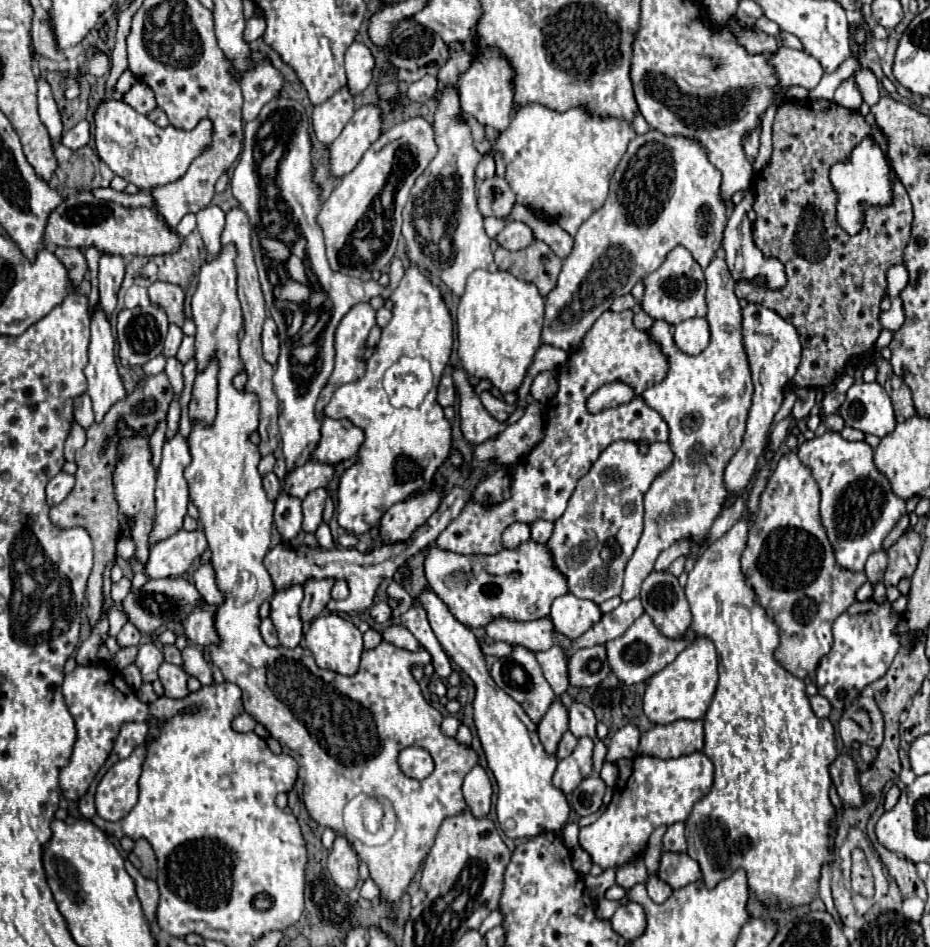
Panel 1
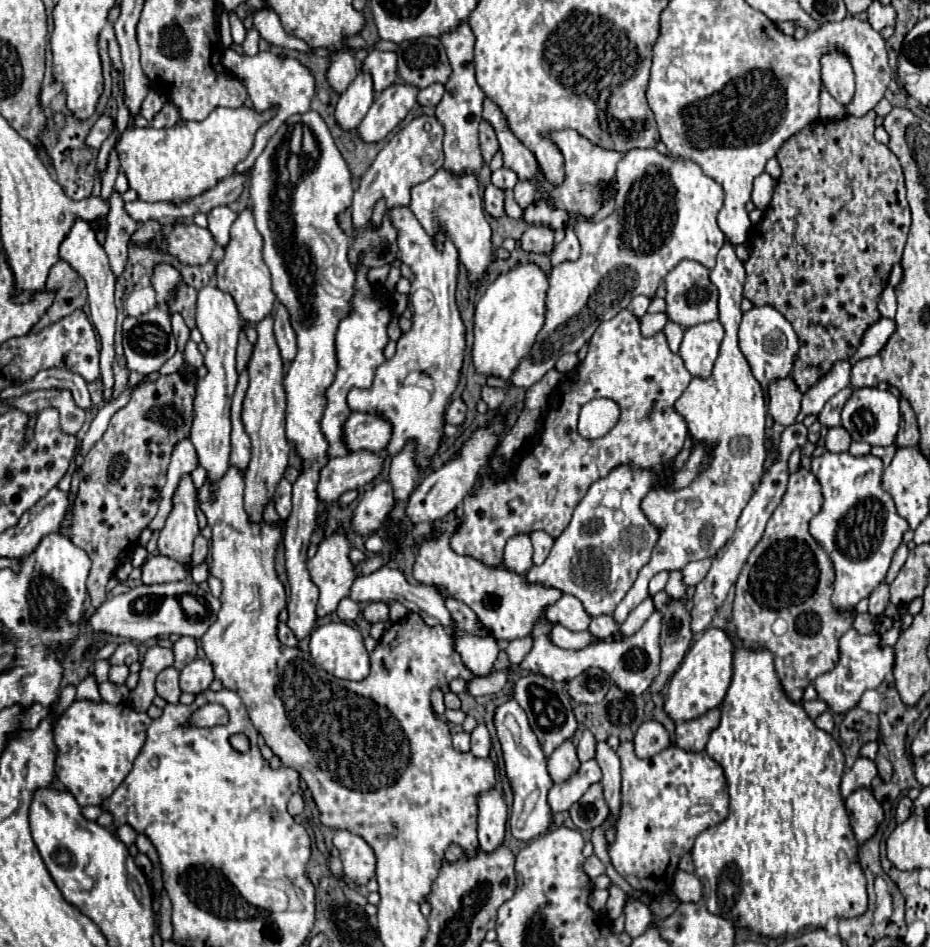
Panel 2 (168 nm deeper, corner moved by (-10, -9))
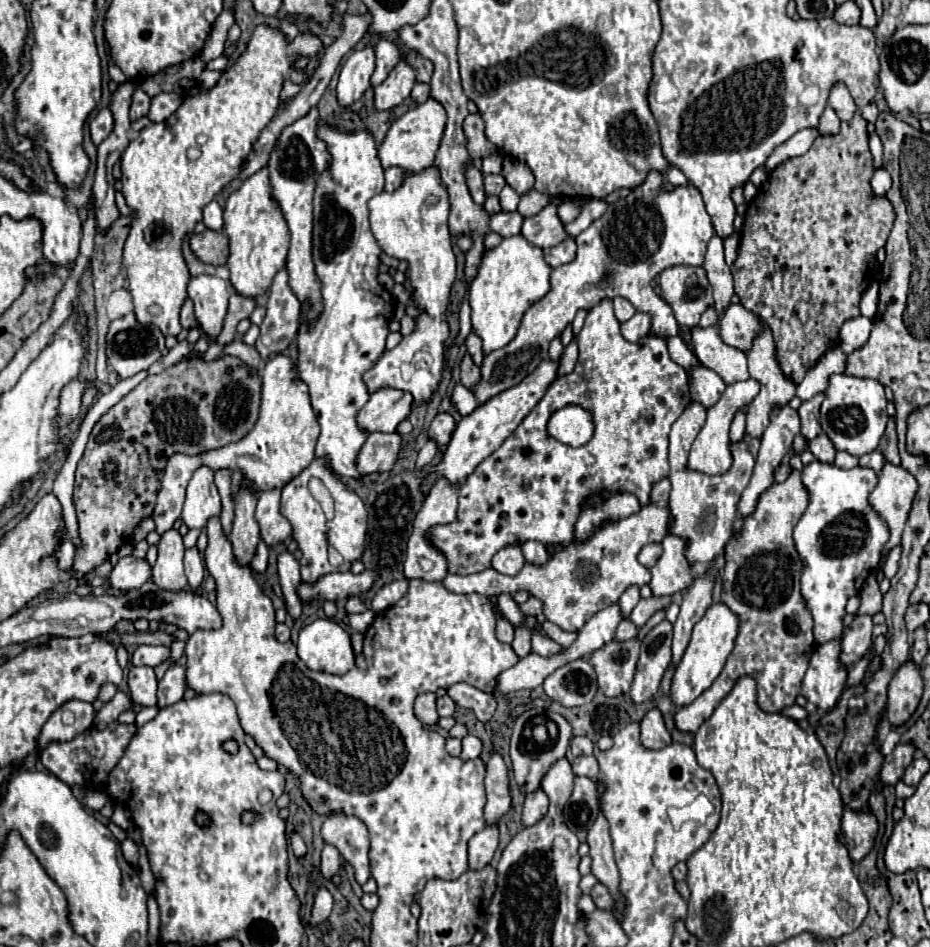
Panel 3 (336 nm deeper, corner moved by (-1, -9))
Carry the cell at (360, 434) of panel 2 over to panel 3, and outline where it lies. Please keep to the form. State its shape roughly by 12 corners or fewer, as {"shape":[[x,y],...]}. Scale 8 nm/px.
{"shape":[[384,388],[358,412],[358,426],[394,432],[412,412],[412,396]]}

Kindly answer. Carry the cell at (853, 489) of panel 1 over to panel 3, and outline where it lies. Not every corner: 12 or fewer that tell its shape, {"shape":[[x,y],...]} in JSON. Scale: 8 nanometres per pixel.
{"shape":[[810,462],[794,528],[818,644],[890,530],[868,502],[872,468]]}

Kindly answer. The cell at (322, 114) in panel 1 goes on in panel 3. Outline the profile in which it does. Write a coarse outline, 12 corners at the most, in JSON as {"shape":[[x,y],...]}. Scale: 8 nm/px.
{"shape":[[374,50],[352,52],[340,70],[338,104],[352,106],[370,86]]}

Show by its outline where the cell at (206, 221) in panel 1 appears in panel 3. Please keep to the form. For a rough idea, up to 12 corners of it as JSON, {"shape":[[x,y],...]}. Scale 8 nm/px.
{"shape":[[216,200],[204,206],[208,230],[222,230],[222,208]]}

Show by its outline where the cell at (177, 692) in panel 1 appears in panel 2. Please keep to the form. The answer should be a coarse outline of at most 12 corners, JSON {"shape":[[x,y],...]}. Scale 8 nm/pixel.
{"shape":[[173,666],[159,672],[155,692],[169,704],[181,696],[179,672]]}

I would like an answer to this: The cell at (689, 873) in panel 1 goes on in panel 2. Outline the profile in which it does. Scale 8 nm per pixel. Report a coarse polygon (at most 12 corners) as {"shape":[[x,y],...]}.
{"shape":[[677,870],[673,892],[681,902],[701,900],[695,874]]}

